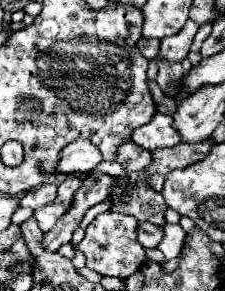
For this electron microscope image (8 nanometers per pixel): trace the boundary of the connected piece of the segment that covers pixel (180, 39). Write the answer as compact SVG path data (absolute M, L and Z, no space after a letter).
M187 20L187 24L183 26L183 30L179 34L161 40L161 48L159 48L159 54L157 54L155 60L157 62L159 60L167 60L167 62L185 60L187 54L189 54L189 46L193 42L193 36L197 34L197 30L199 30L199 26L193 20Z

